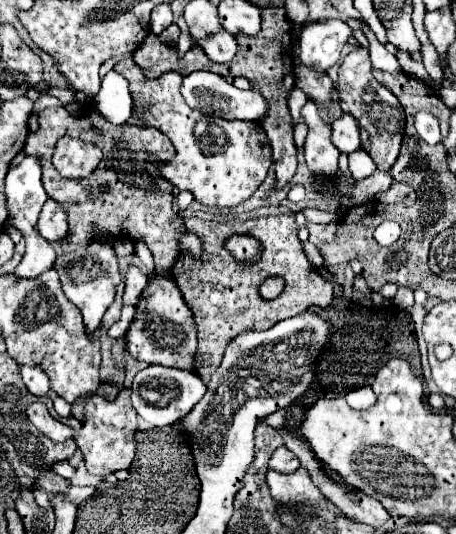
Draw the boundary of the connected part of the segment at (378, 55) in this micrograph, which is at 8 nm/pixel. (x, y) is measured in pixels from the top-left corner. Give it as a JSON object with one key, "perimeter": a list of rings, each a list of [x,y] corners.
{"perimeter":[[[365,29],[365,35],[367,35],[367,39],[369,39],[369,43],[371,43],[371,47],[369,47],[369,53],[371,53],[371,61],[373,61],[373,67],[375,69],[379,69],[379,71],[385,71],[385,73],[391,73],[391,75],[403,75],[403,69],[401,69],[401,65],[399,65],[399,61],[397,61],[397,57],[395,55],[391,55],[377,39],[375,39],[375,35],[369,31],[369,29]]]}

